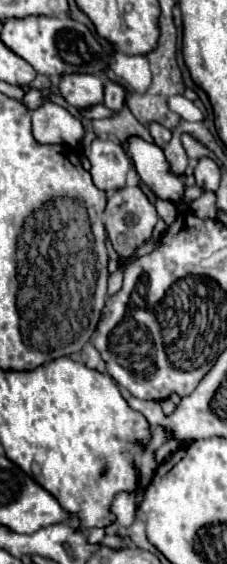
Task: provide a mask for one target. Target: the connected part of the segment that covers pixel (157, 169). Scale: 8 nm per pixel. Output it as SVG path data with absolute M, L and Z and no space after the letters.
M132 137L128 141L128 155L136 163L136 171L142 177L142 181L160 199L178 203L184 195L184 189L194 183L194 177L180 177L170 173L168 161L158 145Z

